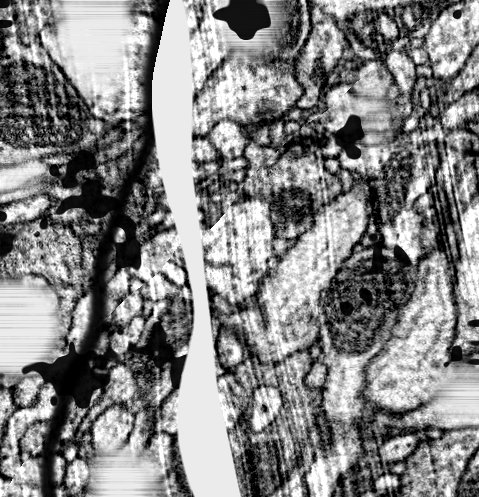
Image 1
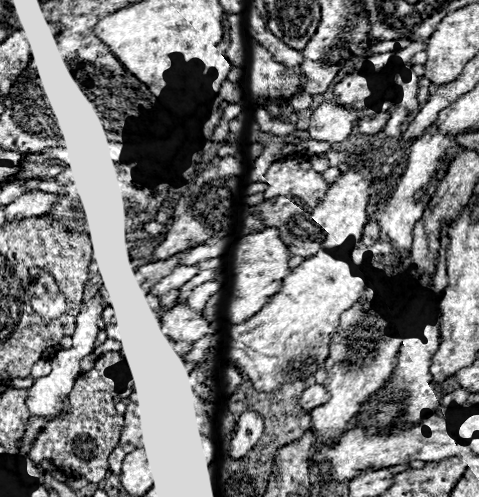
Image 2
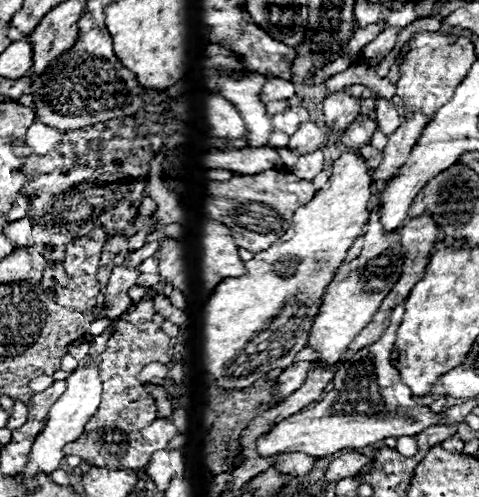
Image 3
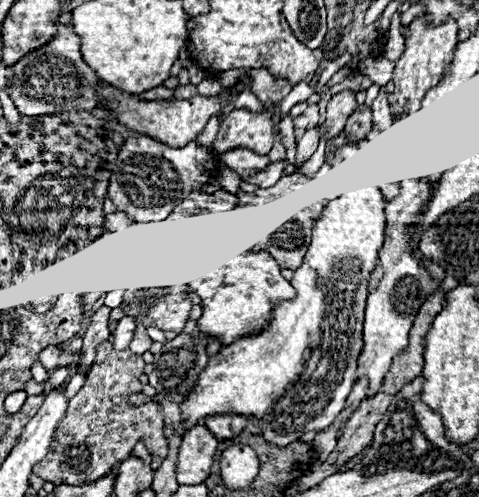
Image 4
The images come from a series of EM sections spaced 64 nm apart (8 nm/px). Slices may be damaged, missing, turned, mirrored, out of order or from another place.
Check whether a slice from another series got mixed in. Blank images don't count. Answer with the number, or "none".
none

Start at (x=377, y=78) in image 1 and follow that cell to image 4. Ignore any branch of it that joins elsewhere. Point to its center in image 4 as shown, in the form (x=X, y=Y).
(x=340, y=109)

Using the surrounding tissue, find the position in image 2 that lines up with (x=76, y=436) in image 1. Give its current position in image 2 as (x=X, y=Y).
(x=105, y=472)

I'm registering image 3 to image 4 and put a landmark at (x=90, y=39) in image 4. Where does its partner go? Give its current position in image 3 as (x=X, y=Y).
(x=124, y=37)

